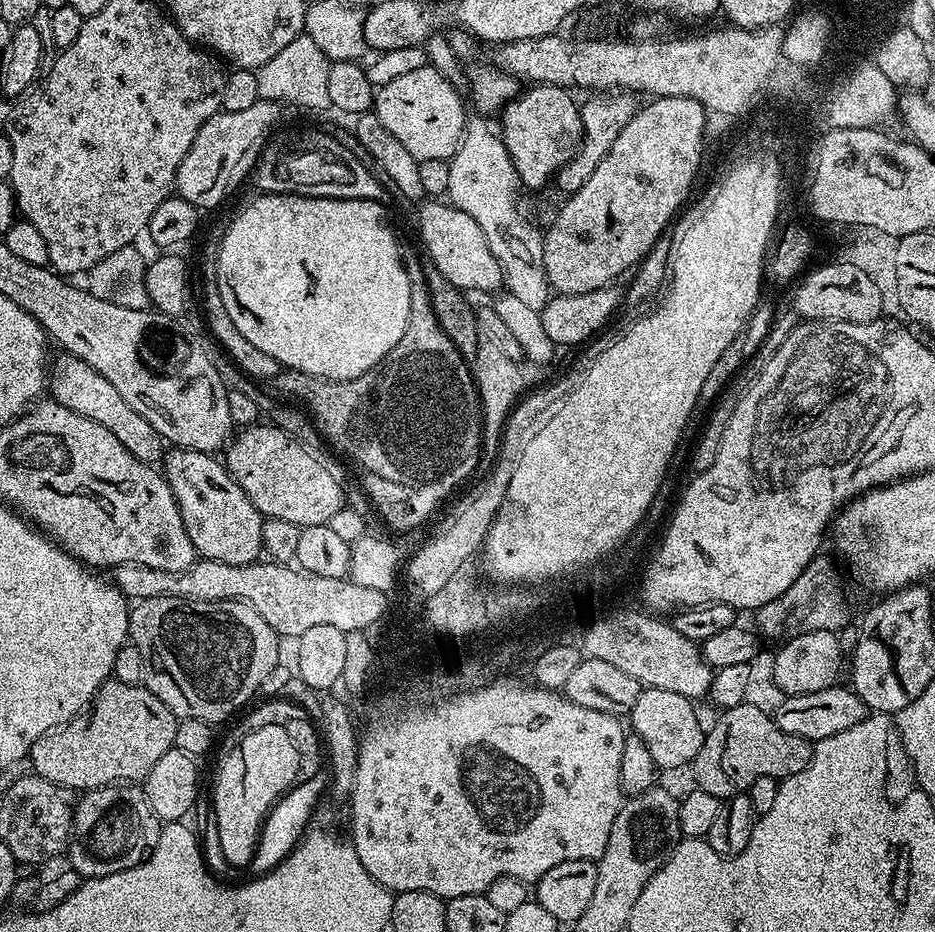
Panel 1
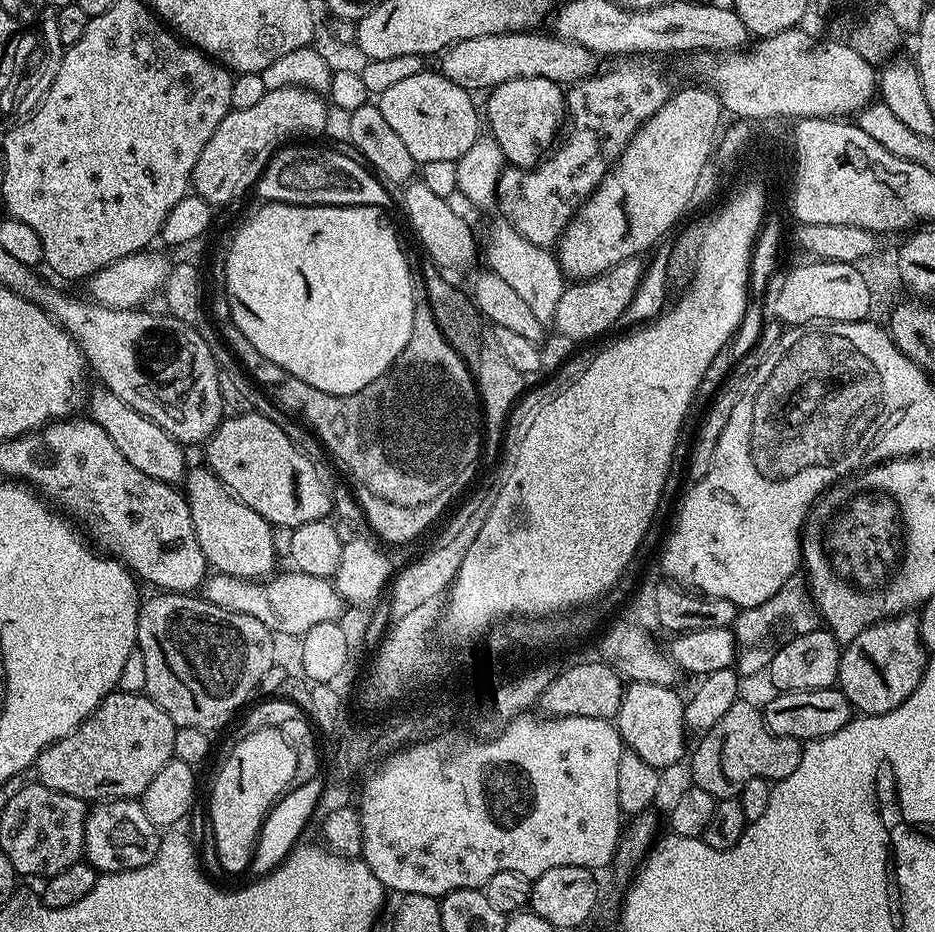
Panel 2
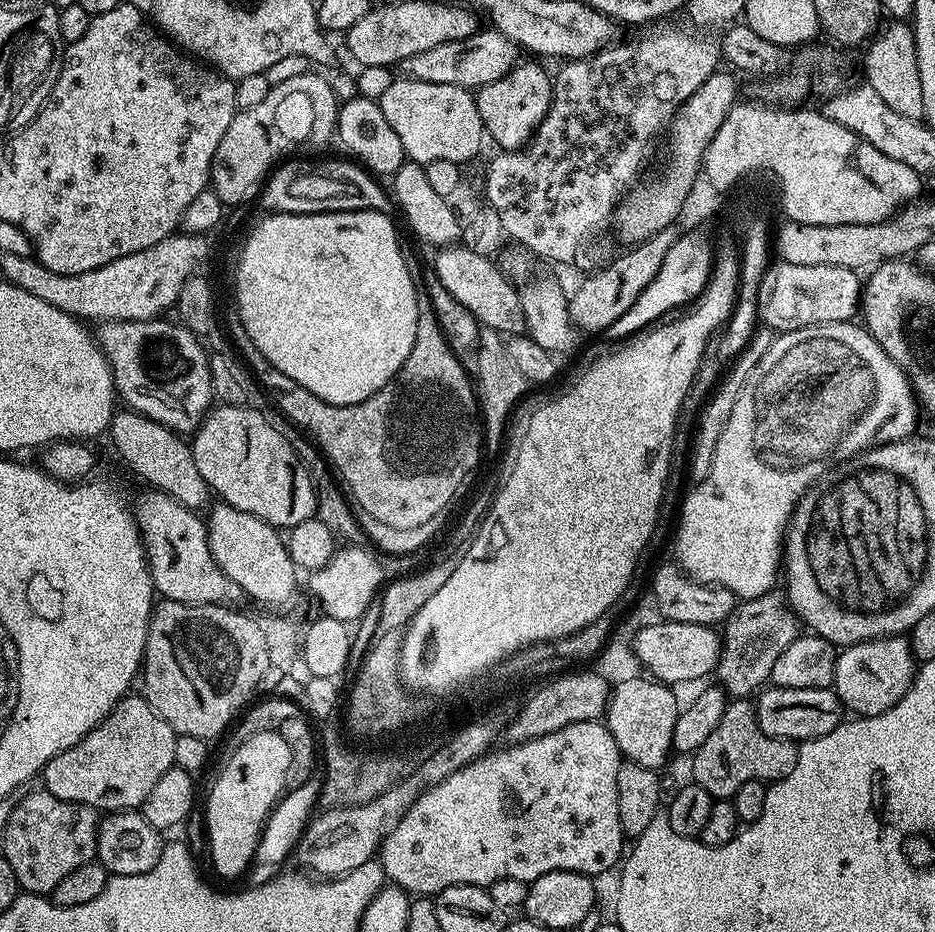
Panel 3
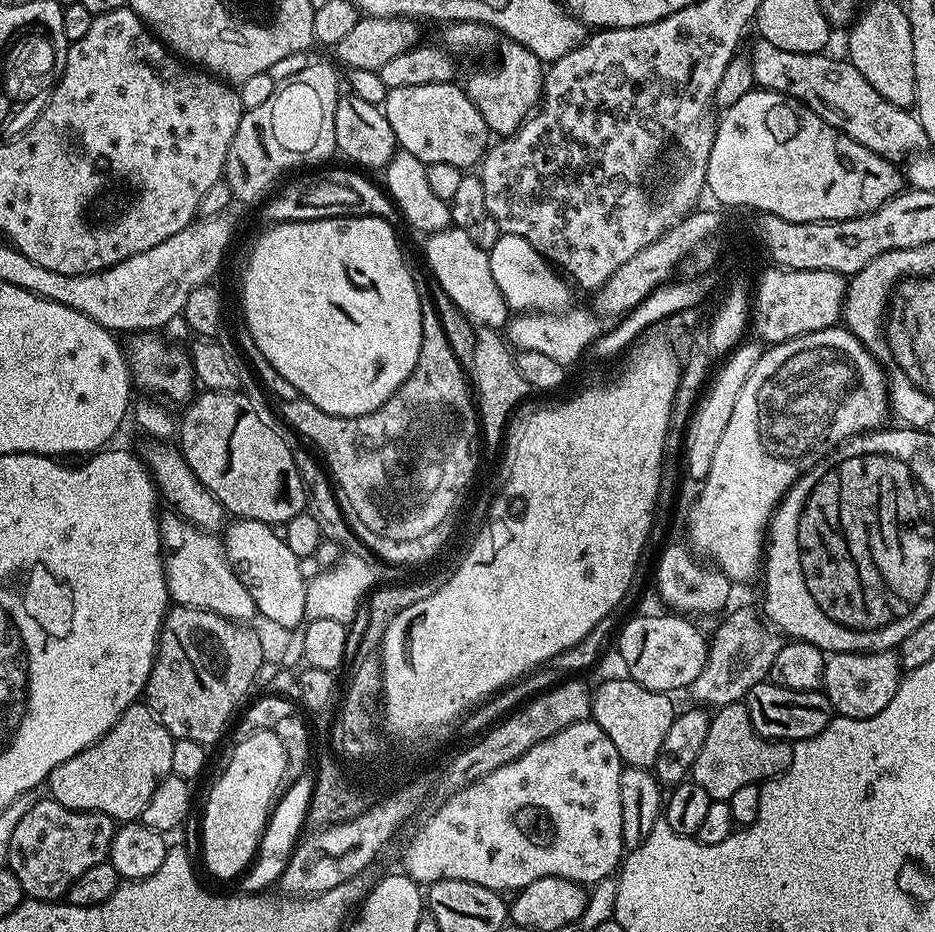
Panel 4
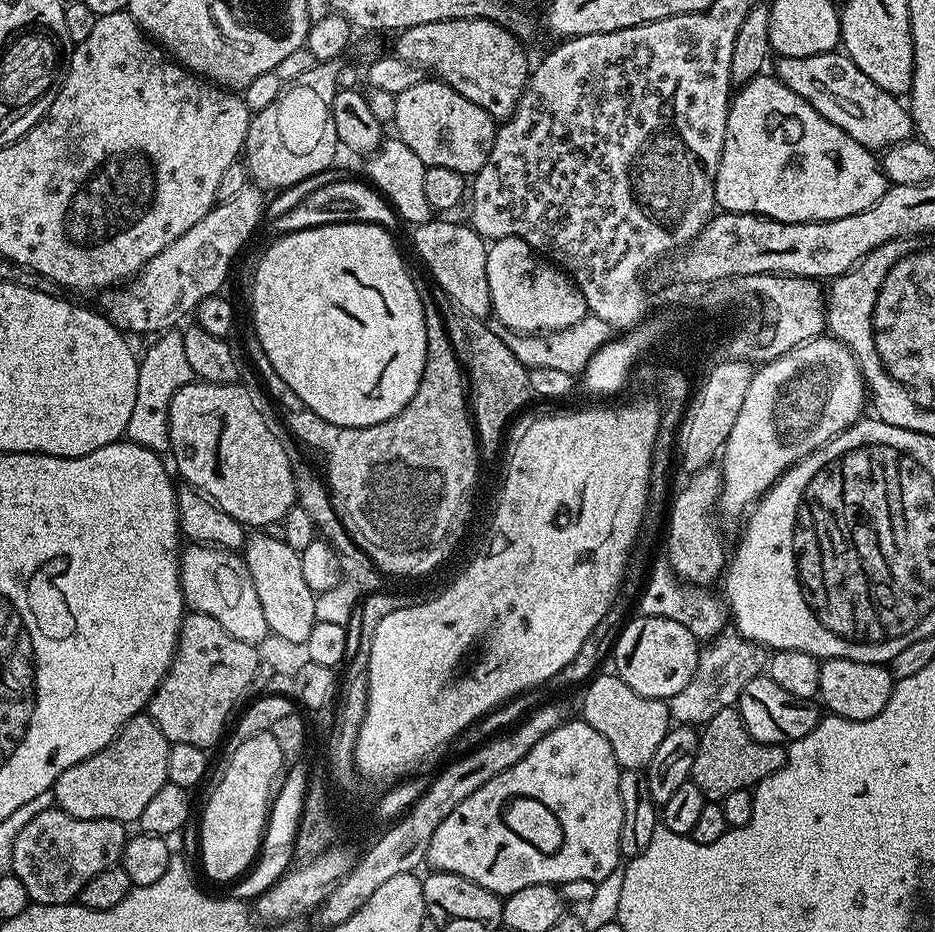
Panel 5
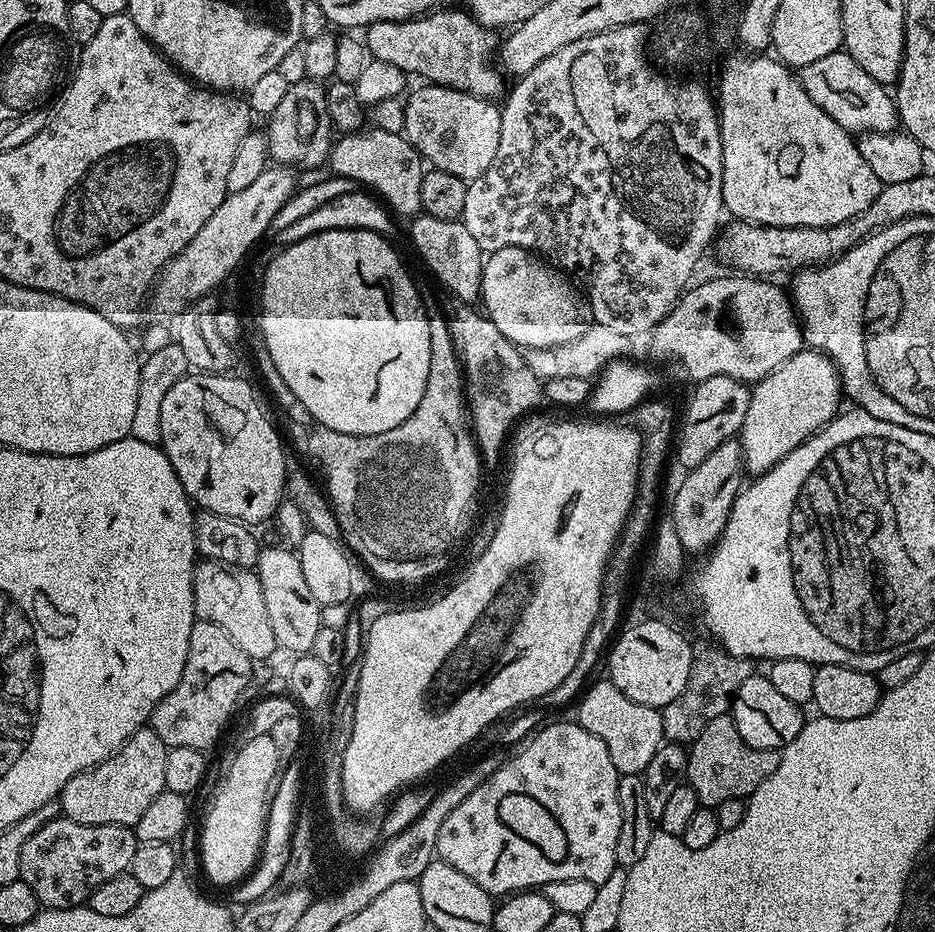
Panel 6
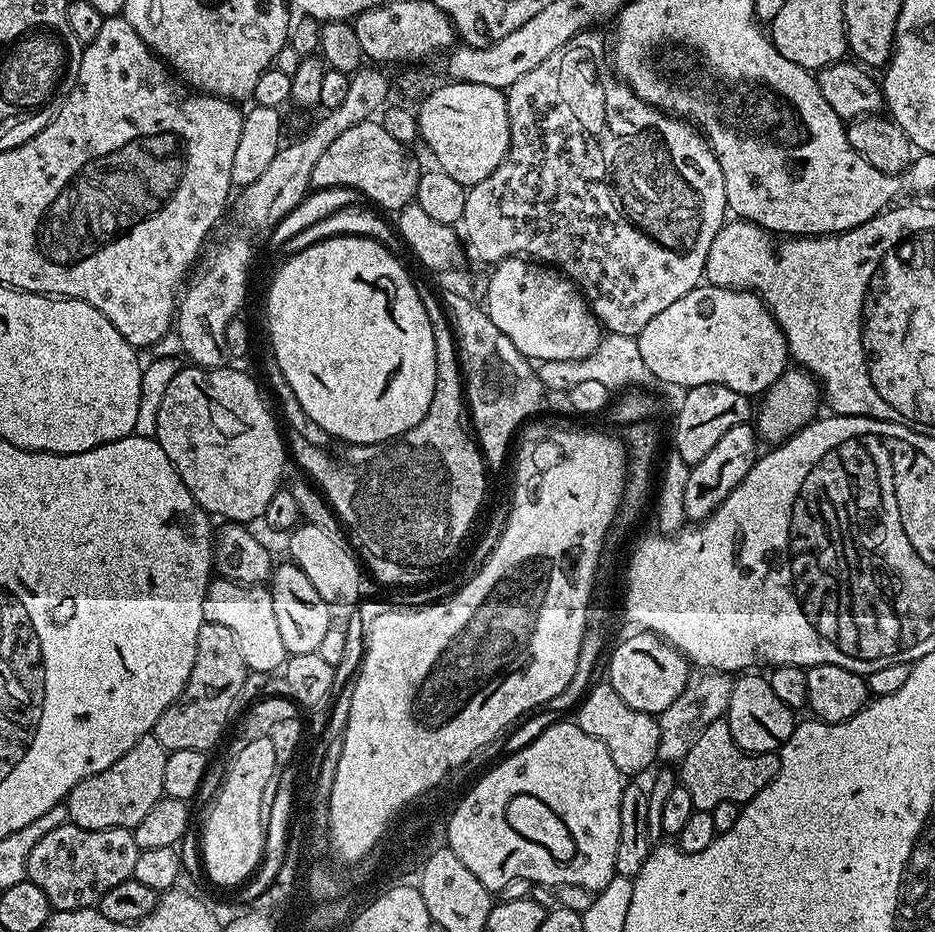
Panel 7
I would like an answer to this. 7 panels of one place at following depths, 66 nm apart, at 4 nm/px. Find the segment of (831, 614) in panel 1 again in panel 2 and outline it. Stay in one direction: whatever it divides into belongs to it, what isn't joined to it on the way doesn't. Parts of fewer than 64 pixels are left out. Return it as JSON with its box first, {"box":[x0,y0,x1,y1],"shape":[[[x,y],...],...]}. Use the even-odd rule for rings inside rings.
{"box":[734,578,822,677],"shape":[[[793,578],[788,581],[774,598],[766,598],[753,608],[745,608],[737,615],[734,631],[736,634],[736,658],[734,668],[741,677],[767,669],[768,663],[795,636],[810,634],[821,627],[822,616],[818,605],[812,598],[812,593],[806,587],[805,581]]]}

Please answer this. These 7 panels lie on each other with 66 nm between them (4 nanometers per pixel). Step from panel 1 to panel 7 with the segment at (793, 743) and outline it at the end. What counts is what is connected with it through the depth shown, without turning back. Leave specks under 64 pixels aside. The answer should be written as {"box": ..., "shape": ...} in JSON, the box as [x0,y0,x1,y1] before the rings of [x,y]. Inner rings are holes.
{"box":[678,719,780,812],"shape":[[[727,719],[710,722],[700,731],[700,737],[690,746],[684,759],[678,764],[678,780],[690,790],[690,802],[698,812],[711,812],[718,802],[734,802],[745,805],[755,798],[778,774],[780,757],[776,752],[743,752],[730,734]]]}

